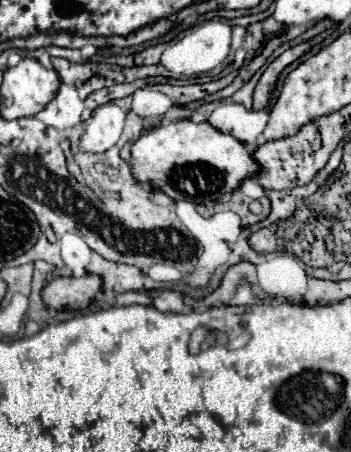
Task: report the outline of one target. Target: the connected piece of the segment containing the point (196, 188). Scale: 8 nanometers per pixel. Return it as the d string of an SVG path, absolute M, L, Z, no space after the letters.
M182 119L168 125L158 125L132 143L130 151L134 177L140 183L148 183L166 193L174 201L228 201L232 191L238 189L244 179L260 175L260 163L256 163L246 143L240 143L228 133L216 131L208 121L194 123L192 119Z

